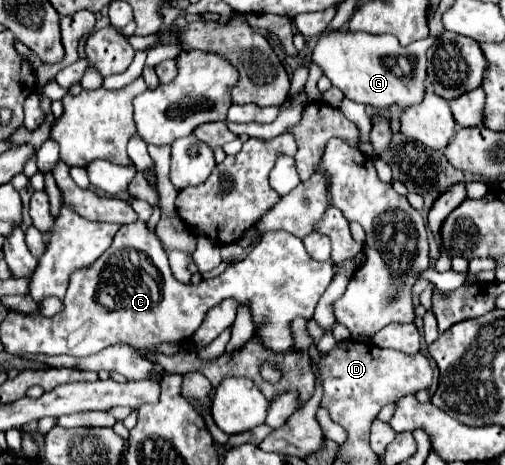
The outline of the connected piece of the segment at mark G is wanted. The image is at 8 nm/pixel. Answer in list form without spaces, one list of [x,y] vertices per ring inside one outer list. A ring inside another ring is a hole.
[[[324,30],[318,36],[316,48],[312,52],[312,62],[324,72],[326,78],[330,78],[332,86],[340,88],[344,96],[354,102],[362,102],[374,108],[388,108],[390,104],[408,108],[422,100],[426,78],[426,50],[434,42],[436,38],[428,36],[404,48],[390,34],[370,36],[366,32],[352,30]]]

